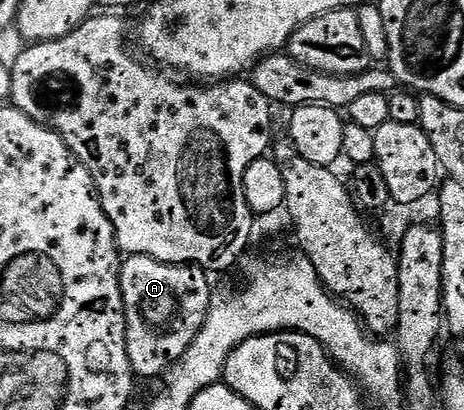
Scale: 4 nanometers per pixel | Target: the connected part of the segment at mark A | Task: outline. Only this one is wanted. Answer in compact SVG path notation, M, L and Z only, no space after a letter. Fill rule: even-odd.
M144 255L122 260L119 280L127 318L127 352L140 380L166 372L193 345L211 308L213 286L207 278L208 272L198 265L162 263Z

